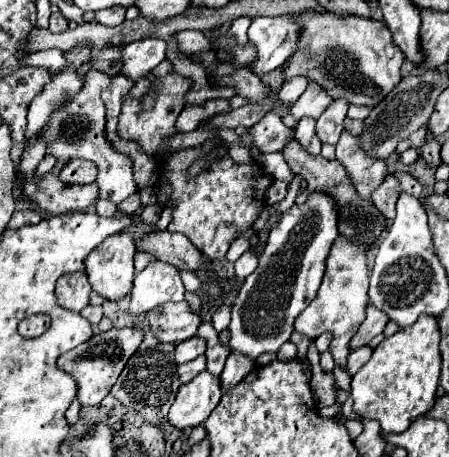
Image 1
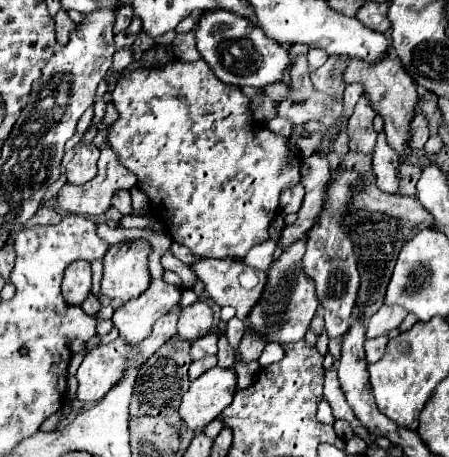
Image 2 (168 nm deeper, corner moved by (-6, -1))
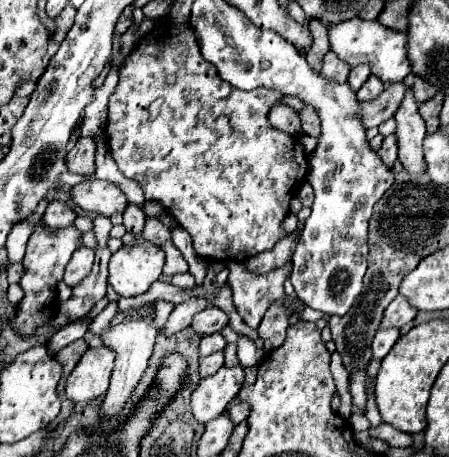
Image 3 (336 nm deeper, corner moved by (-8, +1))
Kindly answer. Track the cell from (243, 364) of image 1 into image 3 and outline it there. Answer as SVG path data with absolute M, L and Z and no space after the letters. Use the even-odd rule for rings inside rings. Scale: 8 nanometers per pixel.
M276 300L268 308L268 312L264 314L264 318L260 322L260 328L256 330L258 332L258 338L264 342L264 350L266 352L278 348L284 342L288 324L290 322L288 322L288 314L286 314L284 302L282 300Z

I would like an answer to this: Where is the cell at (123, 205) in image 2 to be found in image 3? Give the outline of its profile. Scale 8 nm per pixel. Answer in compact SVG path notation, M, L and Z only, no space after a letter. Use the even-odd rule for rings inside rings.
M128 204L128 208L124 210L124 226L126 226L126 230L140 236L144 222L146 222L146 218L144 218L142 208L136 206L136 204Z

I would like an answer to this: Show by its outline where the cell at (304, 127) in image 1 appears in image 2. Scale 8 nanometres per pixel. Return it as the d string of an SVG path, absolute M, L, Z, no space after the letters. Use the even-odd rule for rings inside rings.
M314 154L312 158L306 158L302 162L302 180L300 182L306 188L306 196L304 196L302 208L298 210L298 220L282 230L282 238L280 238L282 250L286 250L286 246L290 246L292 242L306 236L306 230L312 226L316 212L322 206L322 190L324 190L328 176L330 176L330 166L328 166L326 156Z

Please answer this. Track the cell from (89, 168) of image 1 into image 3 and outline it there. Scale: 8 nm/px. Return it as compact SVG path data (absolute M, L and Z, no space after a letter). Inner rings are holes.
M80 138L76 146L68 152L68 168L80 176L92 176L96 172L94 164L94 152L96 152L96 142L92 138Z

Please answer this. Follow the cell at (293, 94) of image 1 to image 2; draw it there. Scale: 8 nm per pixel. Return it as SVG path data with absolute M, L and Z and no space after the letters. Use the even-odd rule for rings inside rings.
M312 48L312 50L308 52L308 66L310 66L310 70L312 70L312 72L314 72L316 68L320 68L326 60L328 60L328 54L326 54L324 50Z

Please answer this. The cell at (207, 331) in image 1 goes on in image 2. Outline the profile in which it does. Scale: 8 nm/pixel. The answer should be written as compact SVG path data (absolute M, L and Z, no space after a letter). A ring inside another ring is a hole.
M220 334L220 342L218 342L218 366L220 368L232 368L234 362L236 362L236 356L230 350L230 344L228 344L226 336Z

